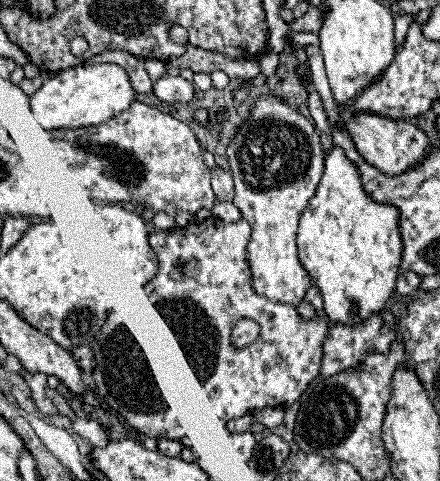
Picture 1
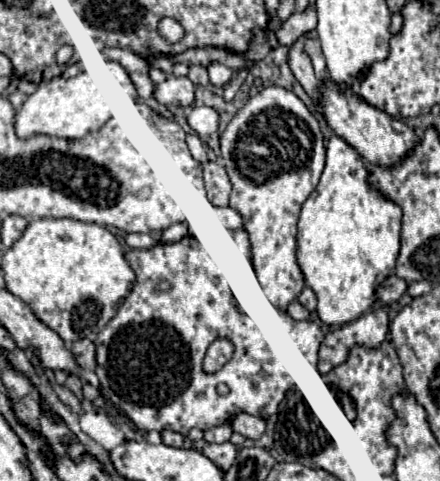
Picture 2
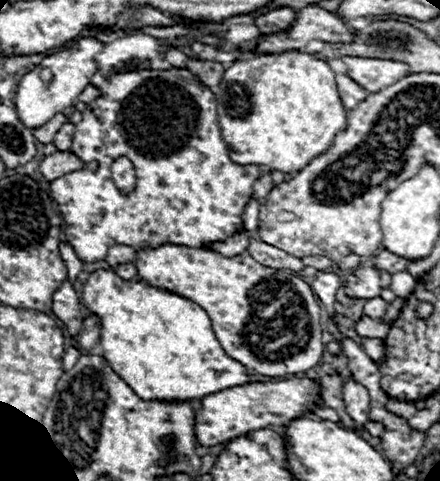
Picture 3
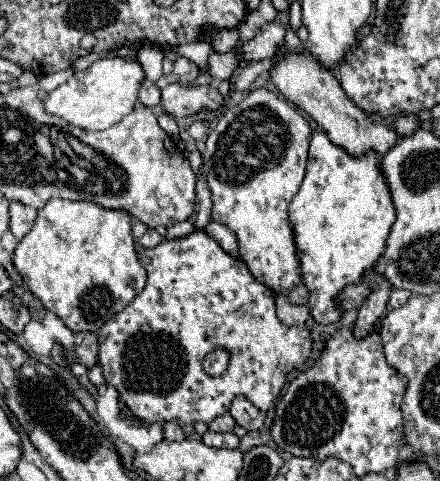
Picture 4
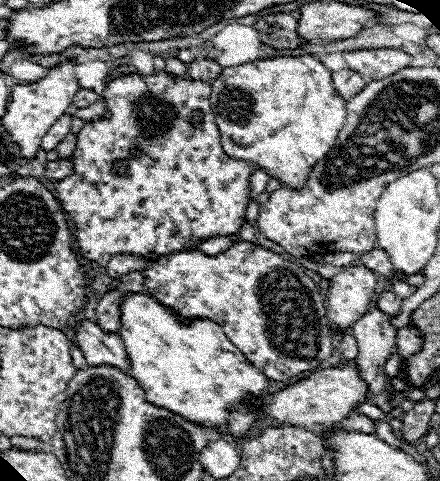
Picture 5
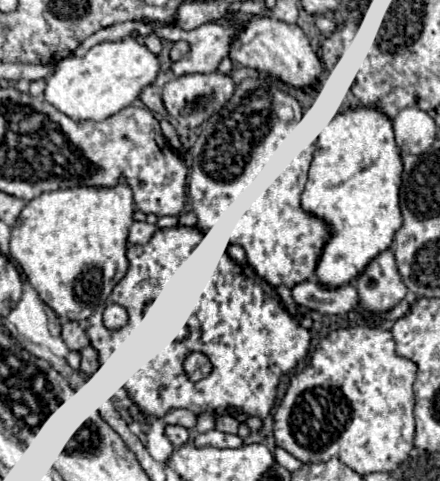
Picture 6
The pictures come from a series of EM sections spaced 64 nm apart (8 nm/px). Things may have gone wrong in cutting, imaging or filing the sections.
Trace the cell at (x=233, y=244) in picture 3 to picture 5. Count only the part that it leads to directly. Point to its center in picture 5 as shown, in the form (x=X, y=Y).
(x=215, y=246)

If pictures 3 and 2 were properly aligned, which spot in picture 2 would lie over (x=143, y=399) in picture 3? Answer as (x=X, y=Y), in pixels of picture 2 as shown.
(x=405, y=206)

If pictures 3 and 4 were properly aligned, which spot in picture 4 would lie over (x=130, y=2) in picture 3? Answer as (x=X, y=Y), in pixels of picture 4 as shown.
(x=76, y=451)

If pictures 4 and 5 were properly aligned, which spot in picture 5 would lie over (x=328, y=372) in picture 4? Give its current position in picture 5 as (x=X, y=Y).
(x=51, y=262)

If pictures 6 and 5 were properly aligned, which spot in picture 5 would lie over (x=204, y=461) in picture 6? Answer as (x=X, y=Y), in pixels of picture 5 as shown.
(x=50, y=107)

